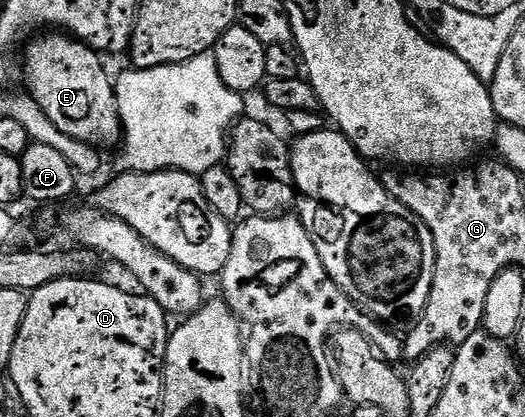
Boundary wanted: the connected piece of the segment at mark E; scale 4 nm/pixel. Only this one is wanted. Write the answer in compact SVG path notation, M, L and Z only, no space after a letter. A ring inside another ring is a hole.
M46 32L38 37L25 47L25 50L27 49L25 89L30 97L36 100L36 104L40 104L40 108L44 108L44 116L48 116L48 120L52 120L52 124L56 124L60 132L68 132L68 136L76 140L97 144L102 148L114 145L117 147L122 141L122 121L118 115L114 82L106 75L106 66L102 63L103 55L65 32Z

